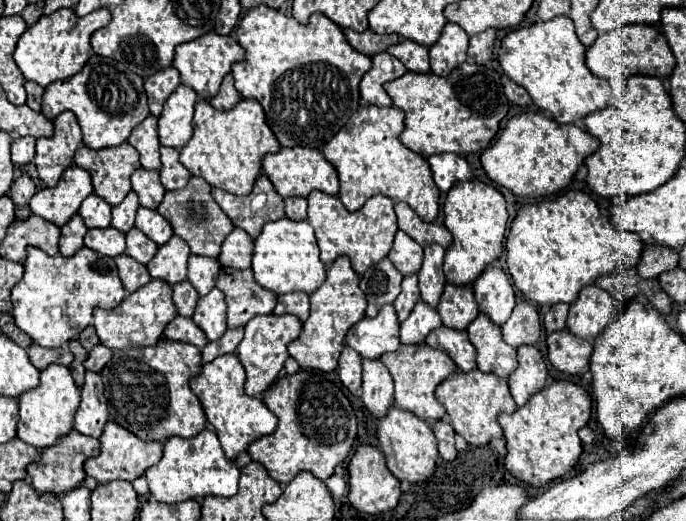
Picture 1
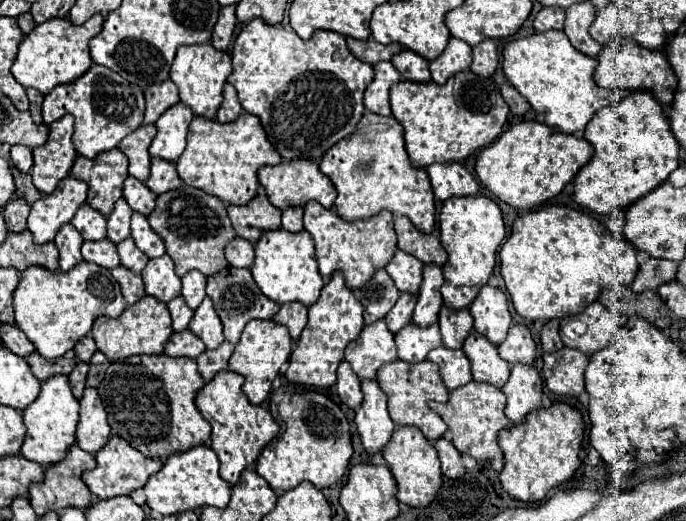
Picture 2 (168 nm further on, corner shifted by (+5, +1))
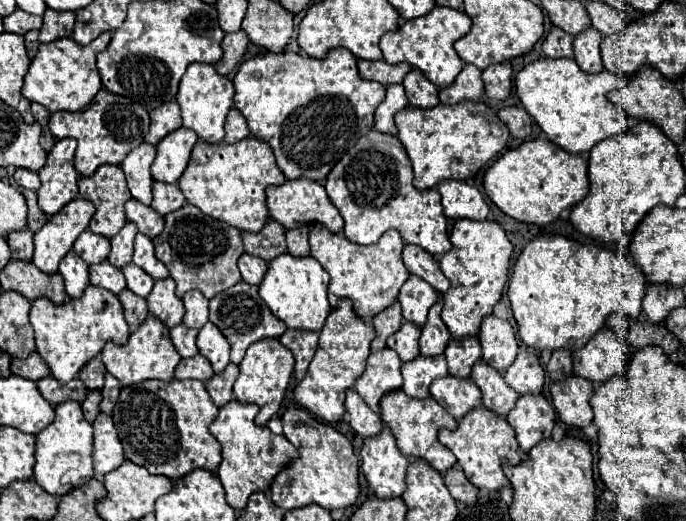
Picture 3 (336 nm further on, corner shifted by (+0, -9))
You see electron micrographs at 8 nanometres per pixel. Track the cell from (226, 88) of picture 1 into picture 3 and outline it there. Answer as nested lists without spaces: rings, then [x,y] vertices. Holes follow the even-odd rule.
[[[233,107],[227,115],[227,123],[225,123],[225,143],[237,143],[241,139],[245,139],[249,133],[249,127],[245,123],[245,117]]]

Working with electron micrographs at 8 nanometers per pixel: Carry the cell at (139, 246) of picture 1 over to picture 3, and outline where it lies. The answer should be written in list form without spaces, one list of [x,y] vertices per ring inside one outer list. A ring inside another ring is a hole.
[[[129,263],[129,267],[123,269],[125,281],[127,281],[127,289],[133,291],[137,297],[147,297],[151,293],[153,287],[153,279],[149,275],[145,275],[145,271],[139,271],[139,267],[135,267],[135,263]]]

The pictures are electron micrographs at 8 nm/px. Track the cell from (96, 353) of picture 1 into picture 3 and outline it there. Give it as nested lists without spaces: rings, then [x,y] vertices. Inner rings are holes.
[[[105,375],[105,387],[103,387],[103,391],[101,391],[101,395],[103,395],[103,401],[101,401],[101,411],[105,413],[105,415],[111,415],[113,413],[113,407],[115,407],[115,403],[117,403],[117,399],[119,399],[119,391],[121,391],[121,383],[113,377],[113,375]]]

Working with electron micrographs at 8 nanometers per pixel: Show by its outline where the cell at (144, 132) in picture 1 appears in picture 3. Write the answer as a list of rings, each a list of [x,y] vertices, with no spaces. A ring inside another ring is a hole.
[[[141,143],[141,147],[131,151],[121,165],[133,199],[137,199],[143,205],[151,203],[153,179],[151,179],[149,167],[151,167],[153,159],[155,159],[155,147],[149,143]]]

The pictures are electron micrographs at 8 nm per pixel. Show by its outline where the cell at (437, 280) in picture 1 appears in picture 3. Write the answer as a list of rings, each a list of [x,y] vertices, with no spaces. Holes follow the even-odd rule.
[[[439,301],[437,305],[433,305],[429,309],[429,319],[425,323],[425,327],[421,329],[421,337],[419,337],[419,347],[421,347],[421,355],[423,357],[437,357],[445,351],[451,335],[445,327],[445,323],[441,321],[441,307],[443,303]]]

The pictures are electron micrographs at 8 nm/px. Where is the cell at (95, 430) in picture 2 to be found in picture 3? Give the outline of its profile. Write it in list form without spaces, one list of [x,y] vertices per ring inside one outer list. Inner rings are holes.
[[[99,413],[99,417],[93,423],[93,429],[95,429],[95,477],[101,479],[115,467],[121,467],[125,457],[123,445],[109,415]]]

